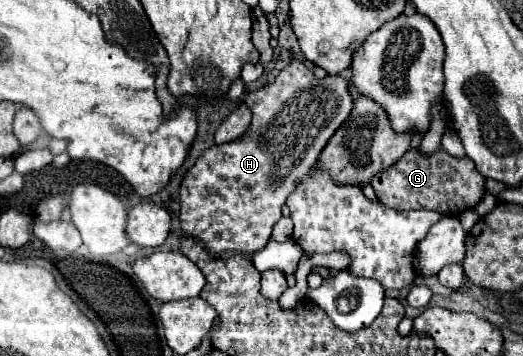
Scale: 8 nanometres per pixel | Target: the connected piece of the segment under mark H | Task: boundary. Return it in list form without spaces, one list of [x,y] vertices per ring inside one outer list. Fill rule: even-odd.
[[[292,61],[292,63],[288,63],[288,65],[280,71],[280,75],[276,77],[276,81],[274,81],[272,85],[266,85],[266,87],[262,87],[262,89],[250,93],[250,95],[246,97],[246,105],[248,105],[250,111],[252,111],[252,125],[250,125],[248,133],[246,133],[244,137],[240,137],[238,141],[232,141],[232,143],[226,143],[226,145],[214,145],[214,147],[210,147],[208,151],[204,151],[204,155],[196,161],[196,165],[194,165],[194,167],[188,171],[188,175],[184,177],[184,183],[182,183],[182,187],[180,187],[180,201],[182,201],[180,225],[182,225],[182,231],[188,233],[188,235],[194,235],[196,239],[200,239],[200,241],[208,247],[208,251],[210,251],[212,255],[216,255],[216,257],[222,257],[224,251],[236,251],[236,253],[246,253],[246,255],[252,255],[252,253],[260,251],[260,249],[270,241],[272,227],[274,227],[274,223],[280,219],[280,215],[282,215],[282,205],[286,203],[288,195],[294,191],[296,181],[298,181],[300,177],[304,177],[306,173],[310,173],[310,169],[312,169],[314,163],[318,161],[318,155],[320,155],[322,147],[330,141],[330,137],[334,135],[334,131],[336,131],[336,129],[344,123],[344,119],[350,115],[354,101],[352,101],[352,95],[350,95],[350,89],[348,89],[348,87],[350,87],[348,79],[344,79],[344,77],[340,77],[340,75],[326,75],[324,79],[316,79],[314,73],[312,73],[312,69],[308,69],[308,67],[306,67],[304,63],[300,63],[300,61]]]

